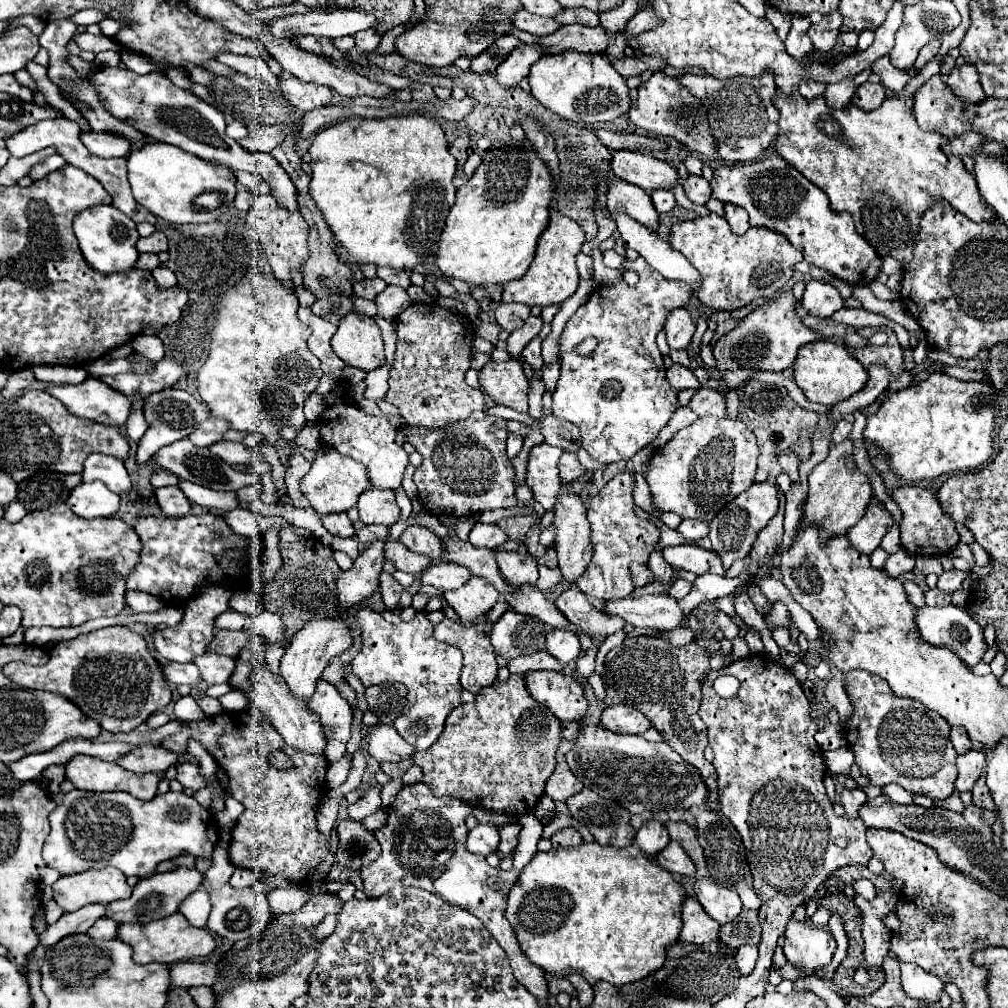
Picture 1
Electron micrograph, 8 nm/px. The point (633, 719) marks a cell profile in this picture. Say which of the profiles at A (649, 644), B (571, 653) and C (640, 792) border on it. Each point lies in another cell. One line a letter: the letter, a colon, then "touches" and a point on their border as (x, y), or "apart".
A: touches (635, 707)
B: apart
C: touches (617, 732)

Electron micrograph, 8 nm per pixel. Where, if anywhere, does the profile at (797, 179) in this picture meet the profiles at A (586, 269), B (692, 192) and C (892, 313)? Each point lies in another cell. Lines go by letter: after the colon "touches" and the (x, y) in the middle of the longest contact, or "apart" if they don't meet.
A: apart
B: touches (711, 188)
C: touches (861, 285)

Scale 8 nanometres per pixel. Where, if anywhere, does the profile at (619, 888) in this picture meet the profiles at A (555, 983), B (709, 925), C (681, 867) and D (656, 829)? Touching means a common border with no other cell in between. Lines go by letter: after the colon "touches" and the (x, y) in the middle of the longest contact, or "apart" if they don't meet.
A: touches (557, 975)
B: touches (681, 917)
C: touches (661, 866)
D: touches (643, 852)

